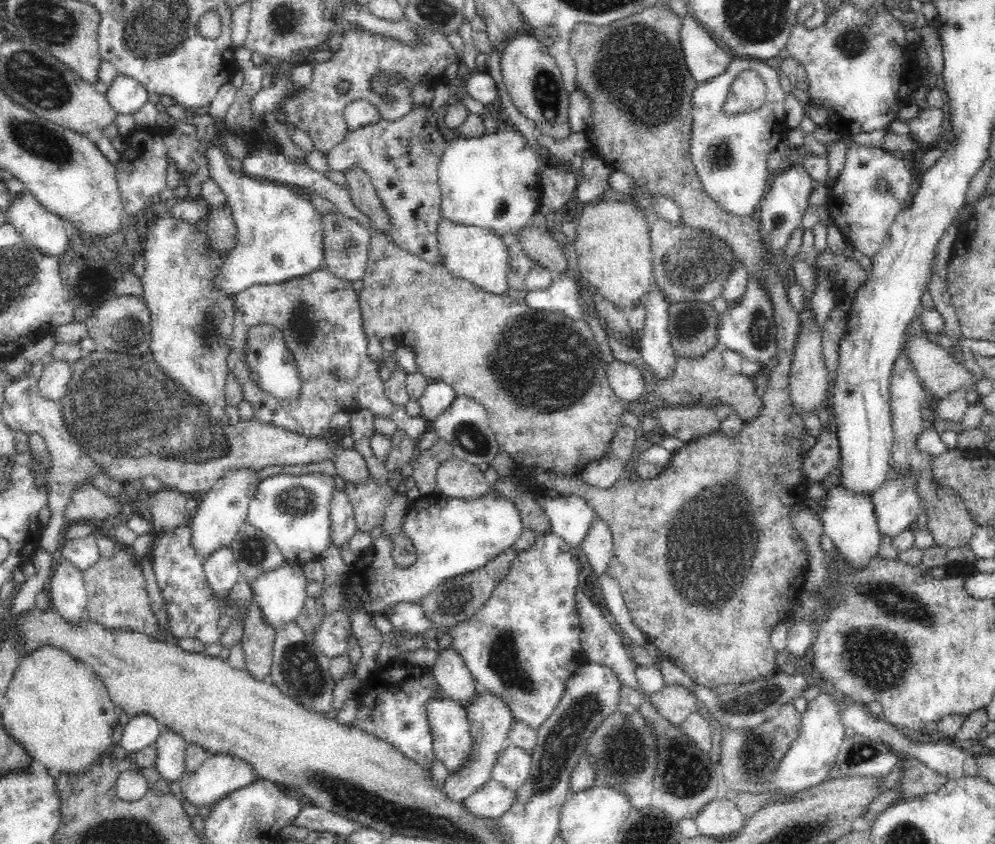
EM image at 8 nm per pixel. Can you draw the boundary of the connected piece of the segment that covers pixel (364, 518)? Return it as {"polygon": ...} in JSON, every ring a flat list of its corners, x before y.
{"polygon":[[370,477,363,484,352,484,344,480,345,494,352,504,356,530,366,531,383,522,388,506,396,496,395,485,392,483,380,484,376,479]]}

